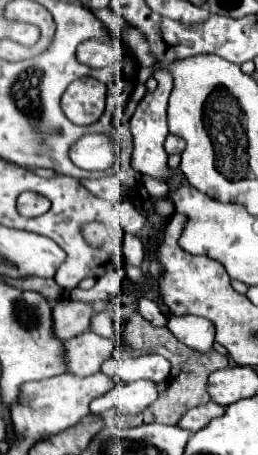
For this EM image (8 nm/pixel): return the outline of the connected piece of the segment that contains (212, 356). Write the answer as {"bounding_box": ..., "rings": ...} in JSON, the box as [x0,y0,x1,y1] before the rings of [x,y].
{"bounding_box":[117,312,229,428],"rings":[[[133,312],[131,316],[127,318],[121,318],[117,320],[117,330],[119,330],[119,338],[123,338],[123,342],[127,342],[129,346],[133,346],[135,350],[135,356],[139,354],[159,354],[163,358],[167,358],[171,362],[171,374],[169,374],[169,384],[167,384],[167,390],[163,390],[159,394],[159,398],[147,408],[143,410],[143,414],[137,414],[137,416],[119,416],[117,418],[117,426],[119,428],[129,428],[129,426],[139,426],[139,424],[147,424],[147,422],[161,422],[161,424],[177,424],[179,418],[189,410],[189,408],[195,408],[195,406],[201,406],[201,404],[207,404],[209,402],[209,394],[205,390],[207,386],[207,376],[213,372],[213,370],[221,370],[221,368],[227,368],[229,360],[227,356],[219,354],[217,350],[211,350],[211,352],[197,352],[197,350],[191,350],[189,346],[185,346],[183,342],[179,342],[169,328],[157,328],[157,326],[151,326],[151,322],[147,322],[139,312]]]}

